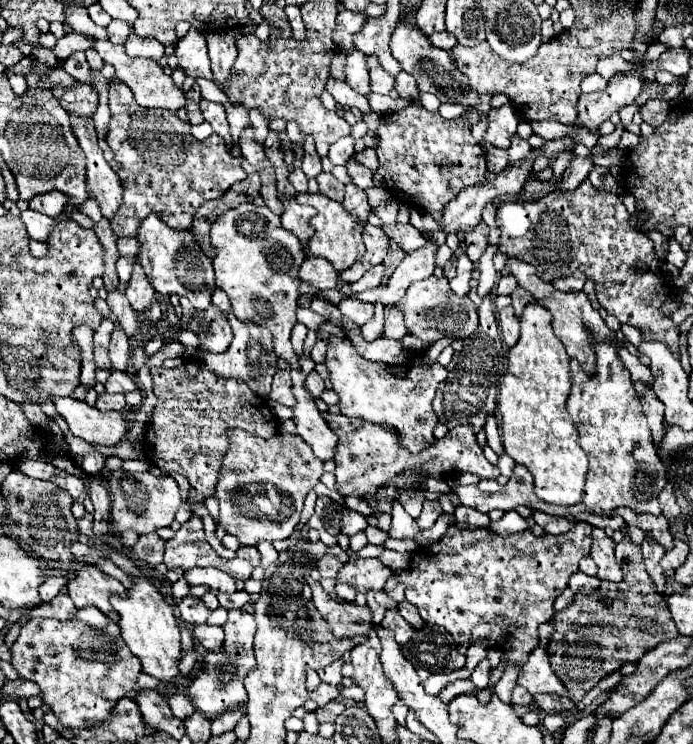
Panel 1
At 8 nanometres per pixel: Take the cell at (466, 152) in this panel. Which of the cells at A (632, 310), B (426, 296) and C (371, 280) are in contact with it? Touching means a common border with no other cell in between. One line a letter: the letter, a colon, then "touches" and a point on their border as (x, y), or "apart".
A: apart
B: apart
C: apart

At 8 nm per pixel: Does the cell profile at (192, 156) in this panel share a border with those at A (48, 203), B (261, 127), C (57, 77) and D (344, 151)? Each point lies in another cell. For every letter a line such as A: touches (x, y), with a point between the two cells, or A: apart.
A: apart
B: apart
C: apart
D: apart

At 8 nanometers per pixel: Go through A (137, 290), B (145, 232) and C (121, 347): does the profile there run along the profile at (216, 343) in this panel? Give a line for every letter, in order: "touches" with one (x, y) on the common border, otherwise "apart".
A: apart
B: touches (204, 309)
C: apart

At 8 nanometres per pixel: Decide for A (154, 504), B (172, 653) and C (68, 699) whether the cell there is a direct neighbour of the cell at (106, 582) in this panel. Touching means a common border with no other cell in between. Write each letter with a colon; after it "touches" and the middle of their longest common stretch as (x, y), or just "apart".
A: apart
B: touches (112, 605)
C: touches (100, 611)

